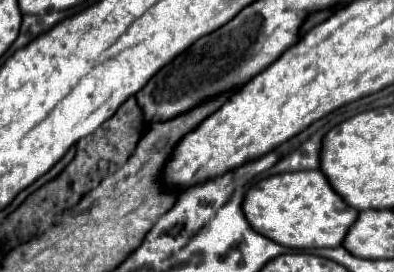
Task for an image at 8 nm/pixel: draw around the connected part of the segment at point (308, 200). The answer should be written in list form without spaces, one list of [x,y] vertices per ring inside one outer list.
[[[321,170],[285,172],[263,178],[245,194],[243,212],[257,232],[281,246],[299,250],[341,246],[359,216],[359,210],[345,204],[343,198],[333,192]]]

